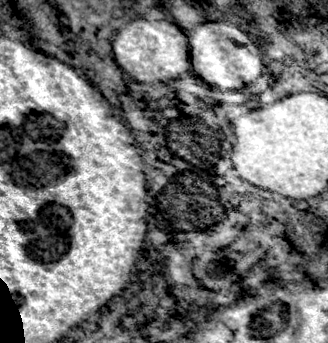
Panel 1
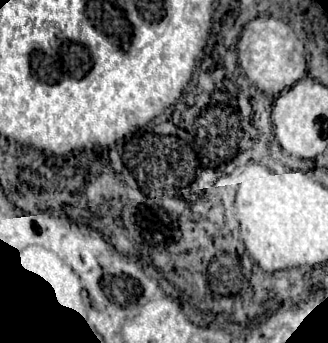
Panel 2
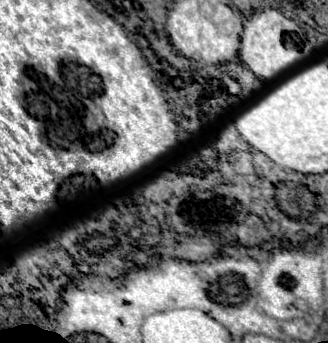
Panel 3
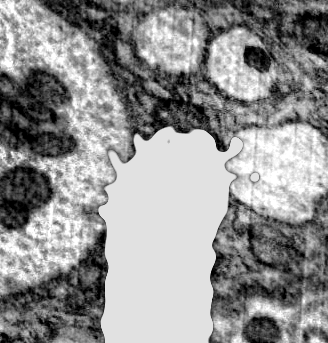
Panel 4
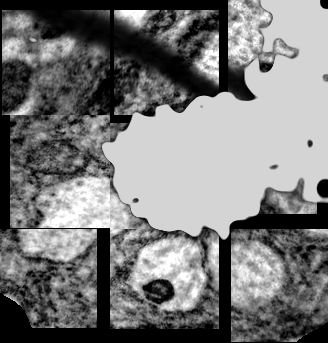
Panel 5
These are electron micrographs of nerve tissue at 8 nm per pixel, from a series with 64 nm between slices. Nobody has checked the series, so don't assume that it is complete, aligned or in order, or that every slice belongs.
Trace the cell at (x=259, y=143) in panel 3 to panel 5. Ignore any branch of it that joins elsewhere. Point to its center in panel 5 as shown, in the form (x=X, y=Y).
(x=87, y=219)

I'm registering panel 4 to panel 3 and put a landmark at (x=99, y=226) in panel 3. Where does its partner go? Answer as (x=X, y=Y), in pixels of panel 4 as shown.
(x=86, y=282)

